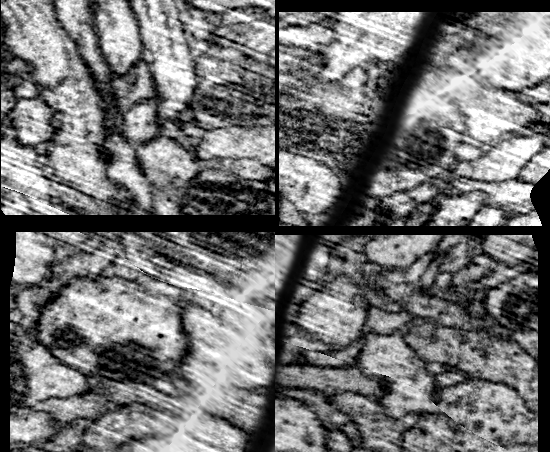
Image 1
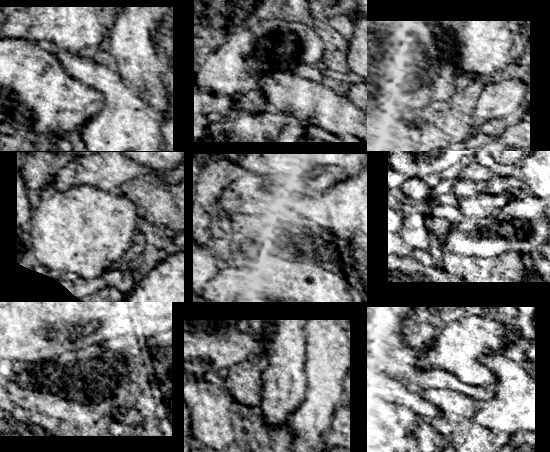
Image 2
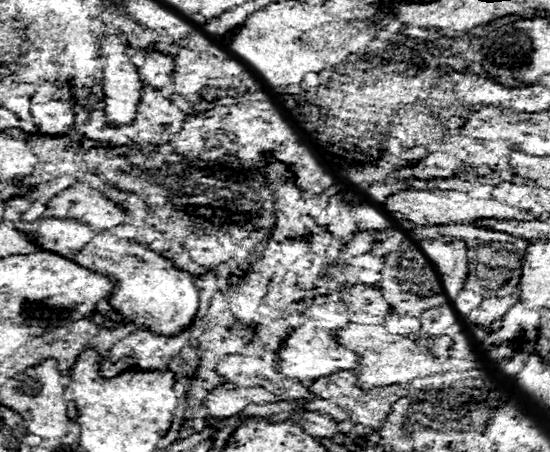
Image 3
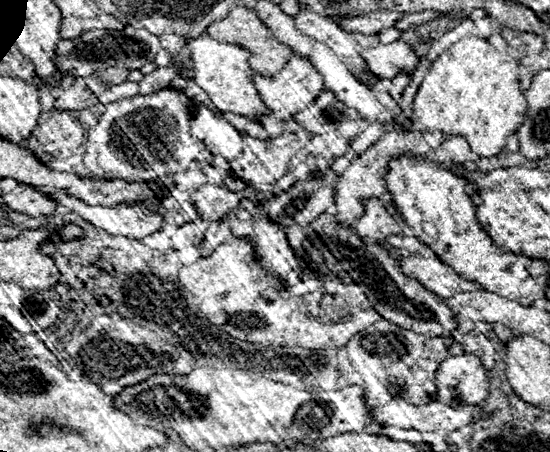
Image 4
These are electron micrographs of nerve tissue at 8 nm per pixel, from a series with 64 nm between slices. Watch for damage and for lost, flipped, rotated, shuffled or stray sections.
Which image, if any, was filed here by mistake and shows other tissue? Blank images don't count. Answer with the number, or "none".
none

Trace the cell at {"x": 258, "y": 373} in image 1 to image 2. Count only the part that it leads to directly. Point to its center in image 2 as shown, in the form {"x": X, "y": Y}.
{"x": 124, "y": 138}

